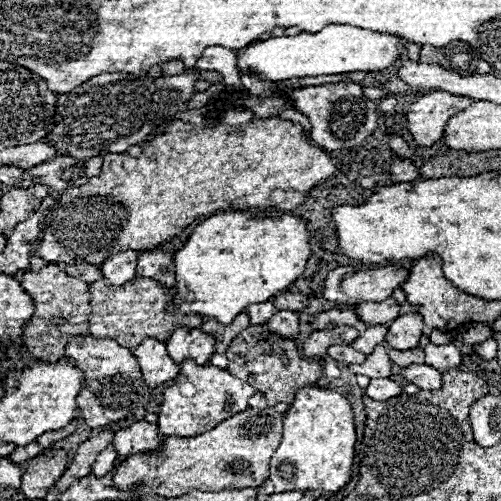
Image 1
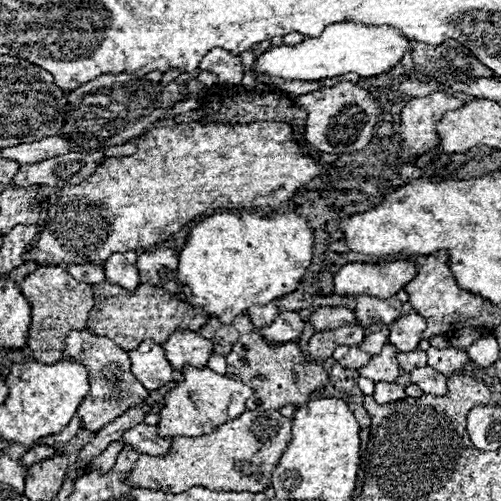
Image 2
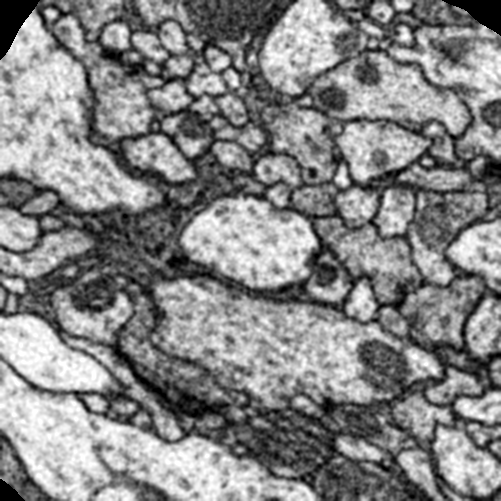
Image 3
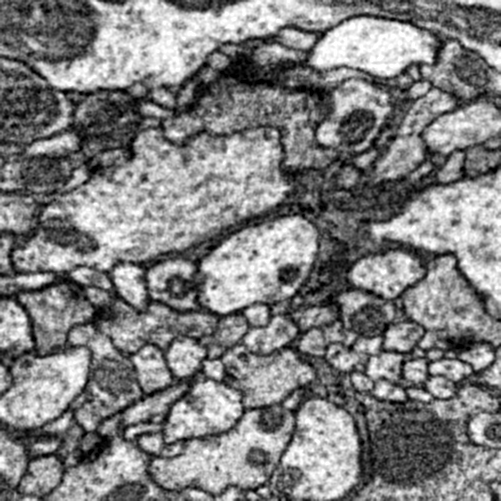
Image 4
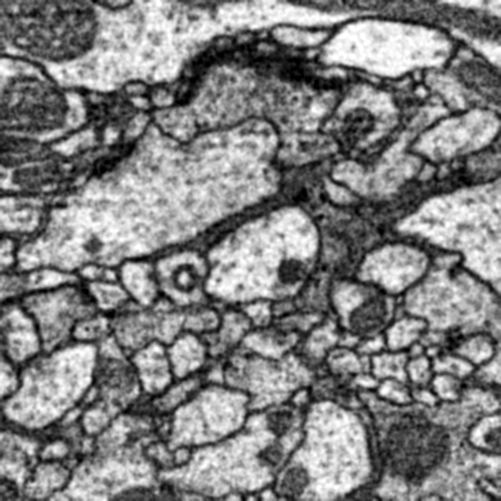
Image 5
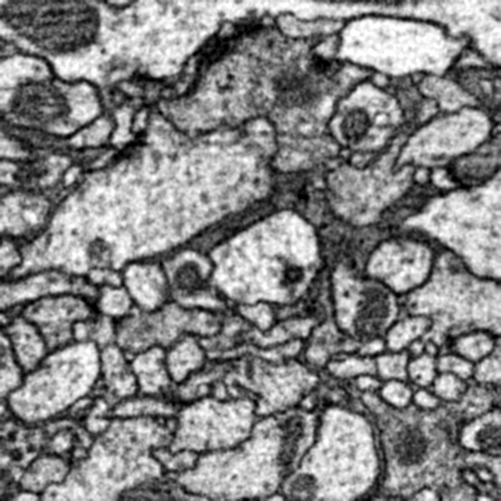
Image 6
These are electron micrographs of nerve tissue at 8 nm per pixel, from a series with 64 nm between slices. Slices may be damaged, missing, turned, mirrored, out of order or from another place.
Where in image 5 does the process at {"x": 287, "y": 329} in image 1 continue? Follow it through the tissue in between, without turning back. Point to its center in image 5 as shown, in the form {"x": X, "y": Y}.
{"x": 266, "y": 342}

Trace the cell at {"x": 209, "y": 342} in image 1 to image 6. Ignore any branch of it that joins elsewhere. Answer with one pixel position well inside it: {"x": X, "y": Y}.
{"x": 185, "y": 358}

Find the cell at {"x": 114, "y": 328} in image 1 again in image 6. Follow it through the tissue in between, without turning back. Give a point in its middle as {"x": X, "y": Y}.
{"x": 138, "y": 332}

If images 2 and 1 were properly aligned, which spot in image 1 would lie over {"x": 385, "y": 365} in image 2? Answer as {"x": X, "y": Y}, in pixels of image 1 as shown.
{"x": 382, "y": 363}

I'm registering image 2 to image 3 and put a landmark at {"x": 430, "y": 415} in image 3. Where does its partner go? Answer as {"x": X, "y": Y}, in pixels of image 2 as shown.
{"x": 9, "y": 216}

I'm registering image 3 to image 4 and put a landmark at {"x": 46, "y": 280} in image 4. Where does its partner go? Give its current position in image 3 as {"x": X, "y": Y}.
{"x": 431, "y": 341}

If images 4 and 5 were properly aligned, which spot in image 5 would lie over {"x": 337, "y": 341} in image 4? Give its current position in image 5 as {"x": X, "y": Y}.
{"x": 339, "y": 342}

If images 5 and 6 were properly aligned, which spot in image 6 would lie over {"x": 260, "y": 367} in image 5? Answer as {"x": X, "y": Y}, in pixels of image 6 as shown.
{"x": 263, "y": 370}

